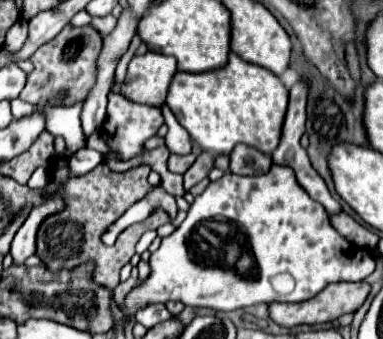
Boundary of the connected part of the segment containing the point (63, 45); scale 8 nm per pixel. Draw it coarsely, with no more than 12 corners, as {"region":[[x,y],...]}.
{"region":[[67,25],[33,53],[19,99],[83,101],[103,39]]}

